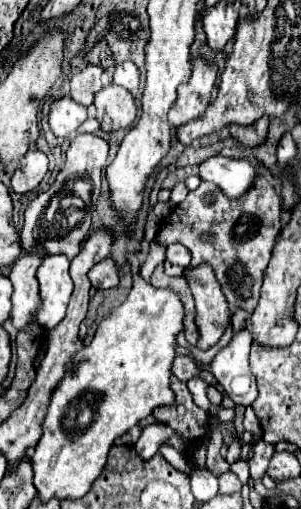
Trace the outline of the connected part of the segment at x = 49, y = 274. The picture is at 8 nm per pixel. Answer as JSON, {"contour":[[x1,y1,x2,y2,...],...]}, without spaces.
{"contour":[[64,254,46,256,40,264,36,278,40,282,40,310,36,312,36,322,44,328,54,328,68,308,74,284,68,274,70,260]]}

